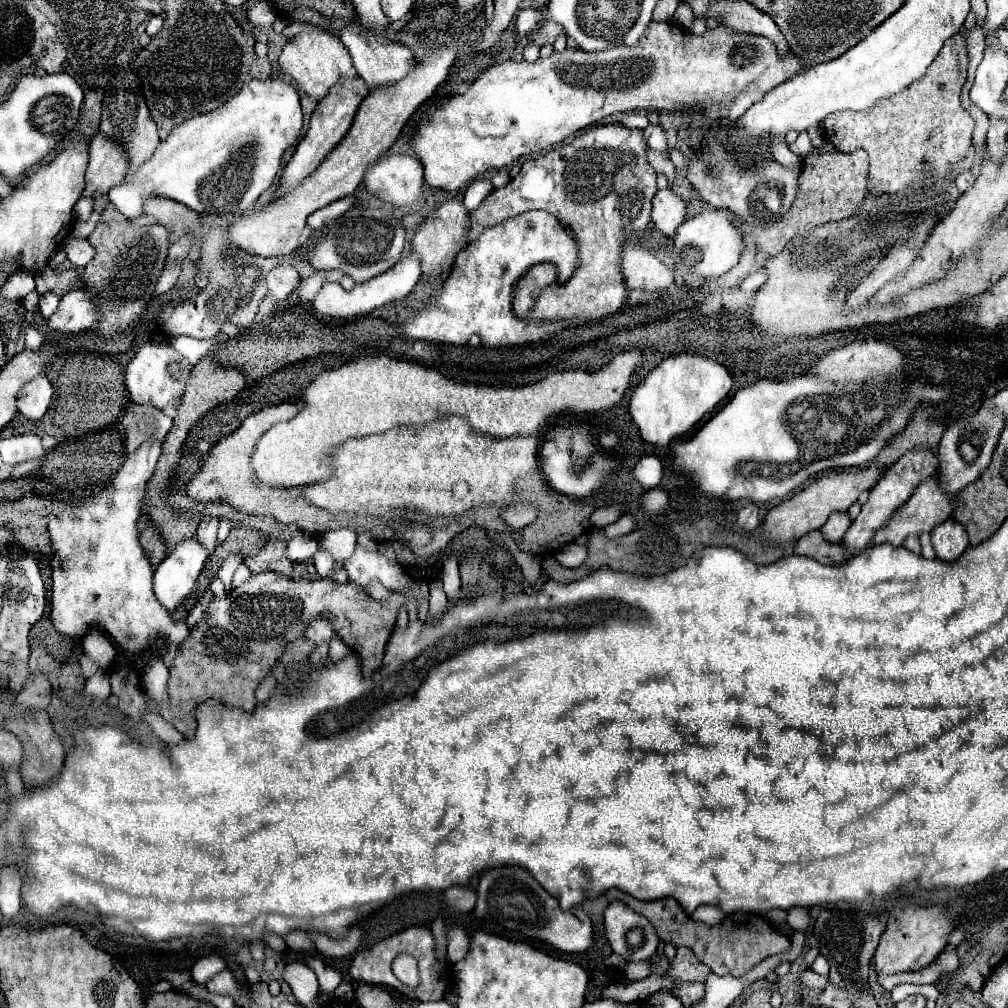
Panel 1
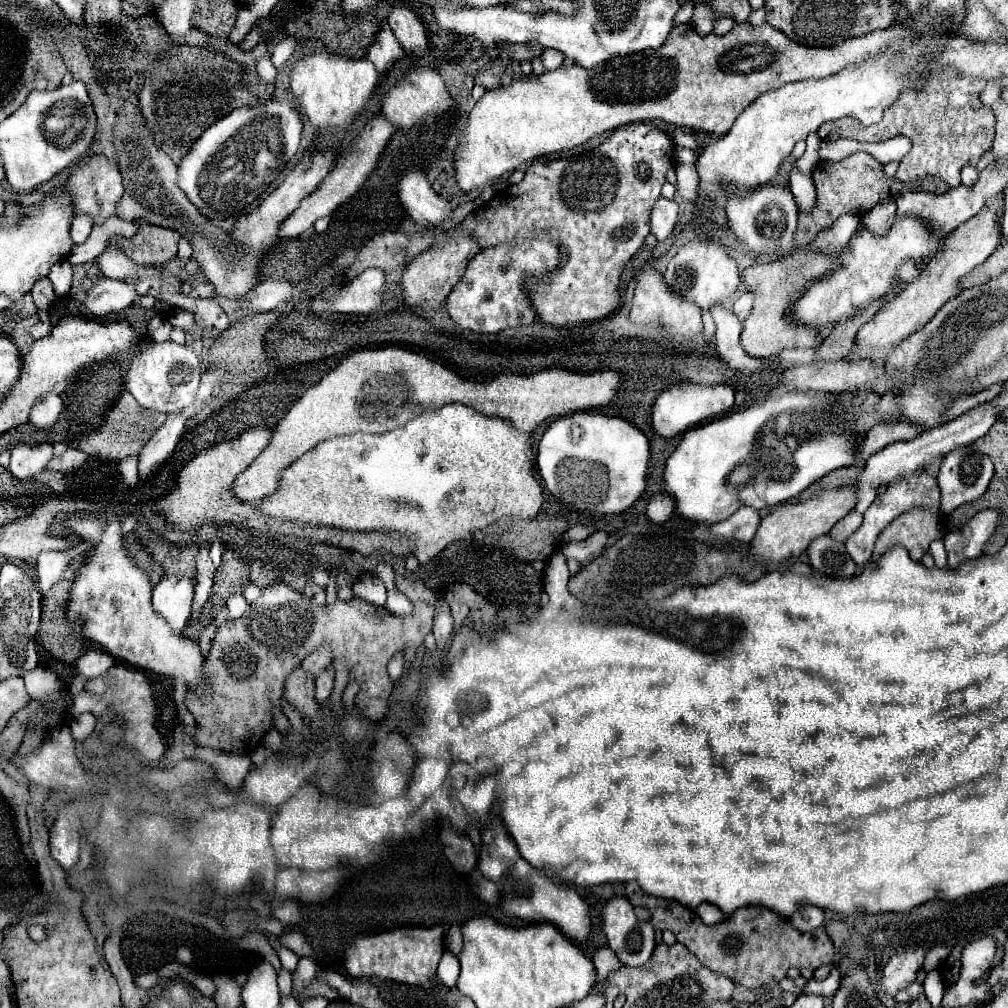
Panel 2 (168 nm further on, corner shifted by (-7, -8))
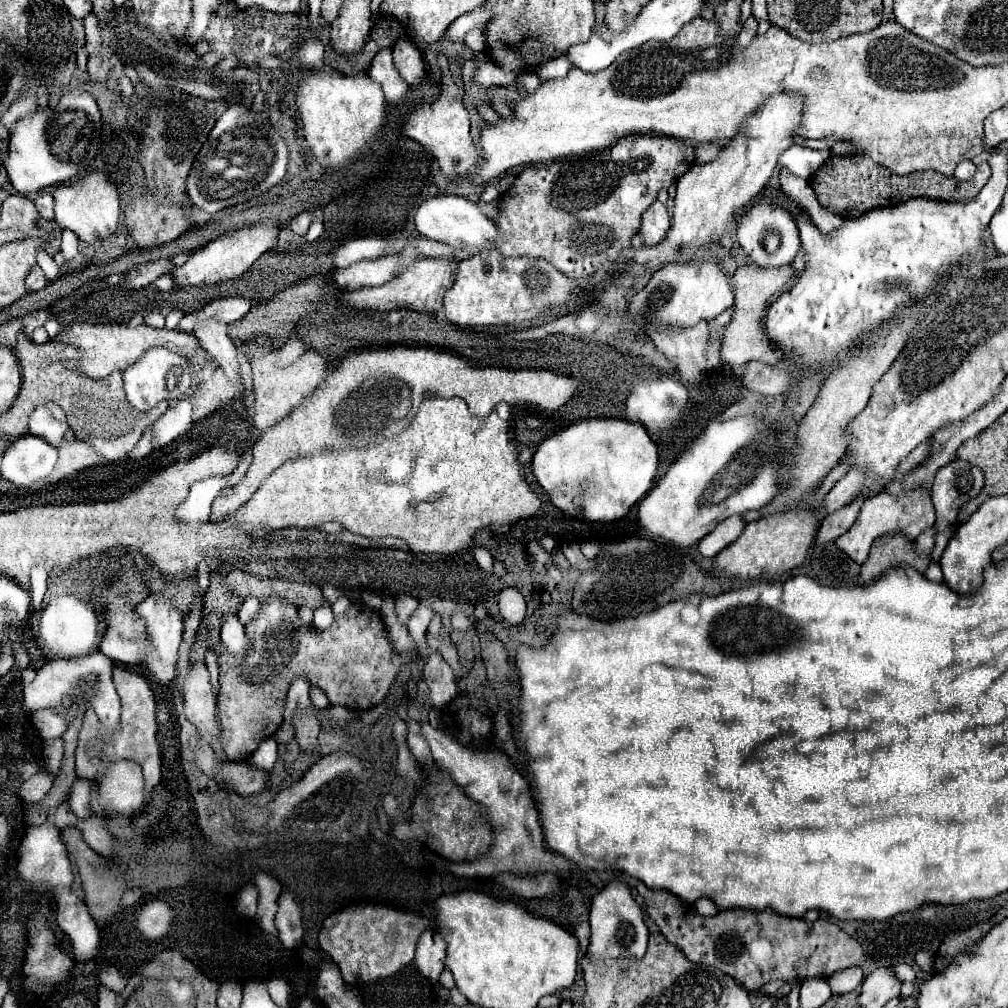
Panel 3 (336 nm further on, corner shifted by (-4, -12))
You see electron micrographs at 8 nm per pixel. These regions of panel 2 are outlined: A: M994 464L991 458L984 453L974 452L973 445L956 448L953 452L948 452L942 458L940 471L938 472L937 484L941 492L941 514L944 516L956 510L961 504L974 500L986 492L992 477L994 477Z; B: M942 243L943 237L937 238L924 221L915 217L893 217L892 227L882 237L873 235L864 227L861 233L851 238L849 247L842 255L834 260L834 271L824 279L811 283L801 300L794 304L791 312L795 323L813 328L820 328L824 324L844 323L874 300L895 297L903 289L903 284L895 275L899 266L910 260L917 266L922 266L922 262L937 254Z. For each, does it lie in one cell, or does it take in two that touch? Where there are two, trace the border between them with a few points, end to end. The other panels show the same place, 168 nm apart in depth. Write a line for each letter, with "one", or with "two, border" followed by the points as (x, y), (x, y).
A: one
B: one

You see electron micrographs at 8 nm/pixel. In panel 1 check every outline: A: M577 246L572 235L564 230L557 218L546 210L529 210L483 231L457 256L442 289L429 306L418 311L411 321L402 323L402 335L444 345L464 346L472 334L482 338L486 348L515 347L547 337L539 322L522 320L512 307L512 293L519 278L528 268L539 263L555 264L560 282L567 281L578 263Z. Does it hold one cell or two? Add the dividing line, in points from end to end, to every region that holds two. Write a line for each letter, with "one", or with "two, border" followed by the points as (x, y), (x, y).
A: one

